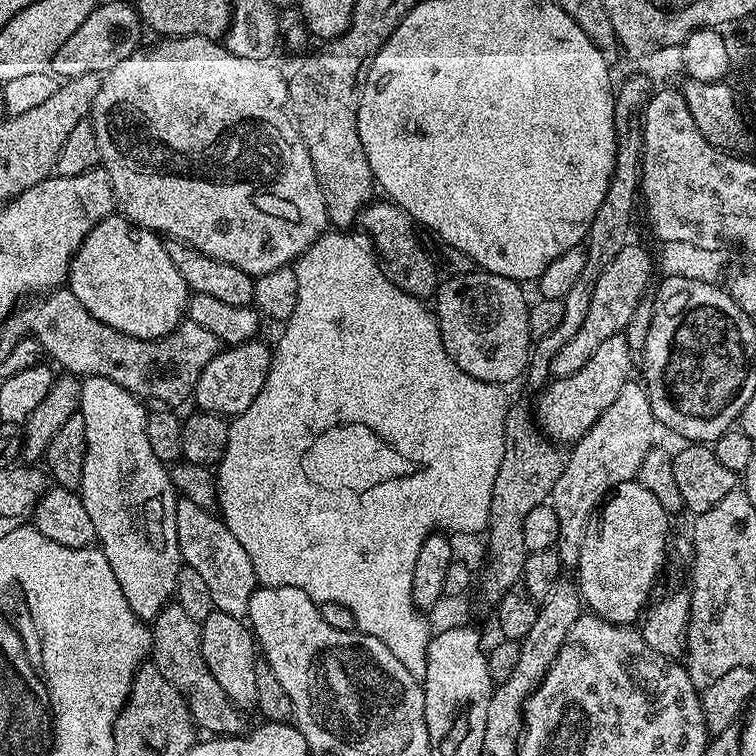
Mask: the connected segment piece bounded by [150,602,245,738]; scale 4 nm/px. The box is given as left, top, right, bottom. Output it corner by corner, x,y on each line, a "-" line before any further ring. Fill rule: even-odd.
169,603
167,608
163,608
151,625
151,663
156,664
162,678
166,678
166,682
182,694
197,729
204,731
205,728
208,731
205,733
216,738
241,735
245,731
245,713
226,698
226,690
218,686
214,674
210,674
210,666
206,666
206,658
202,658
201,621
195,620
182,605
176,603

